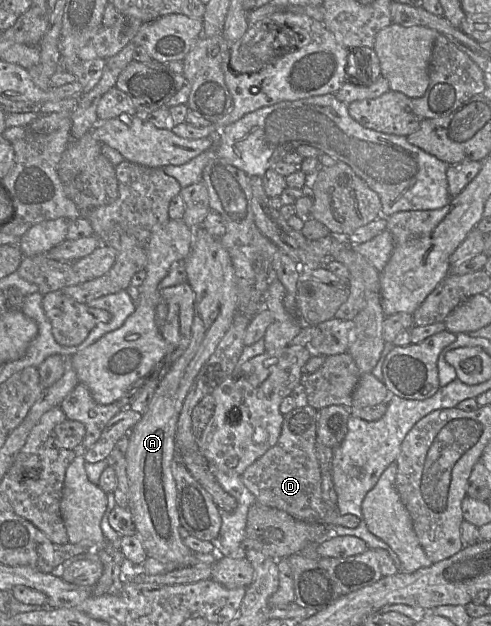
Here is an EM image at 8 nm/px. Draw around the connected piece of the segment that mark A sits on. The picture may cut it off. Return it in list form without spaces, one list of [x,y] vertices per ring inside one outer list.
[[[203,226],[192,228],[190,252],[183,263],[187,273],[186,281],[195,292],[190,343],[160,382],[139,422],[129,431],[125,458],[129,509],[136,535],[139,536],[147,555],[163,562],[189,567],[196,565],[195,553],[183,542],[183,538],[188,537],[189,533],[179,520],[177,488],[172,473],[172,463],[177,454],[177,423],[195,378],[214,353],[237,314],[238,290],[229,253],[219,238],[210,234]]]

